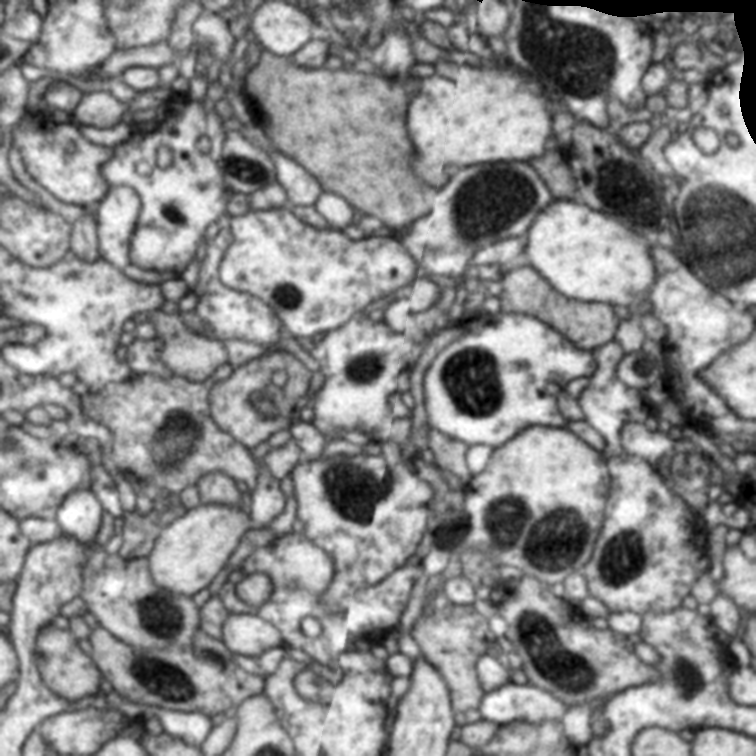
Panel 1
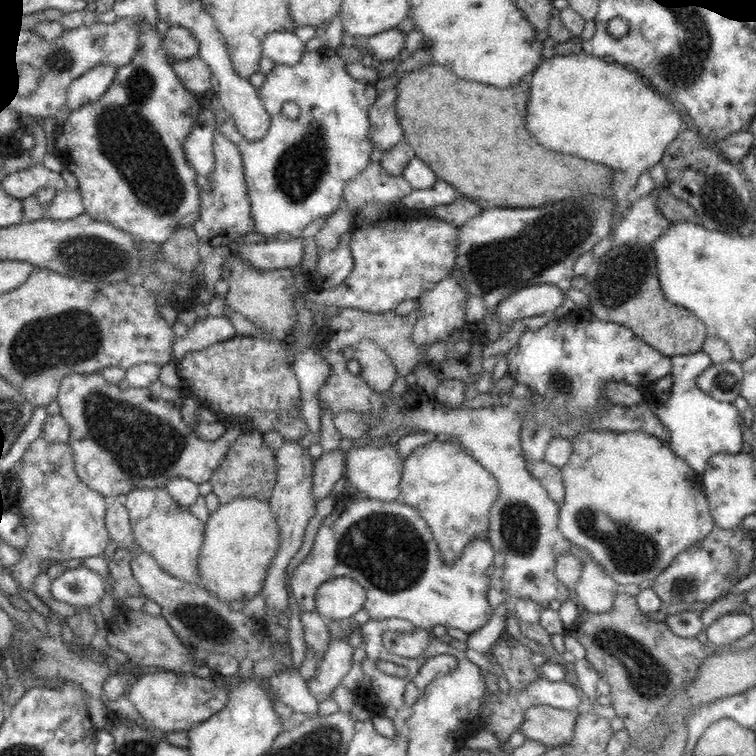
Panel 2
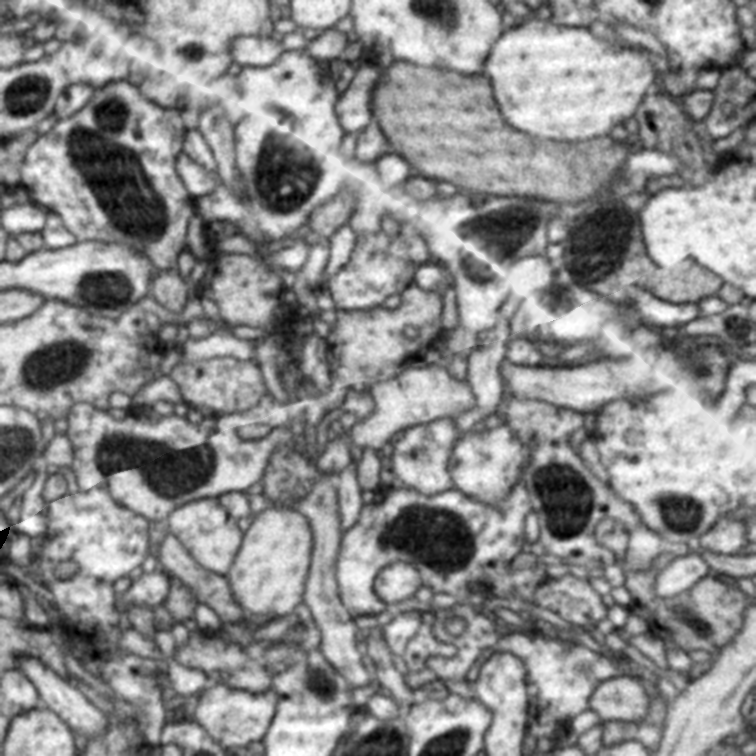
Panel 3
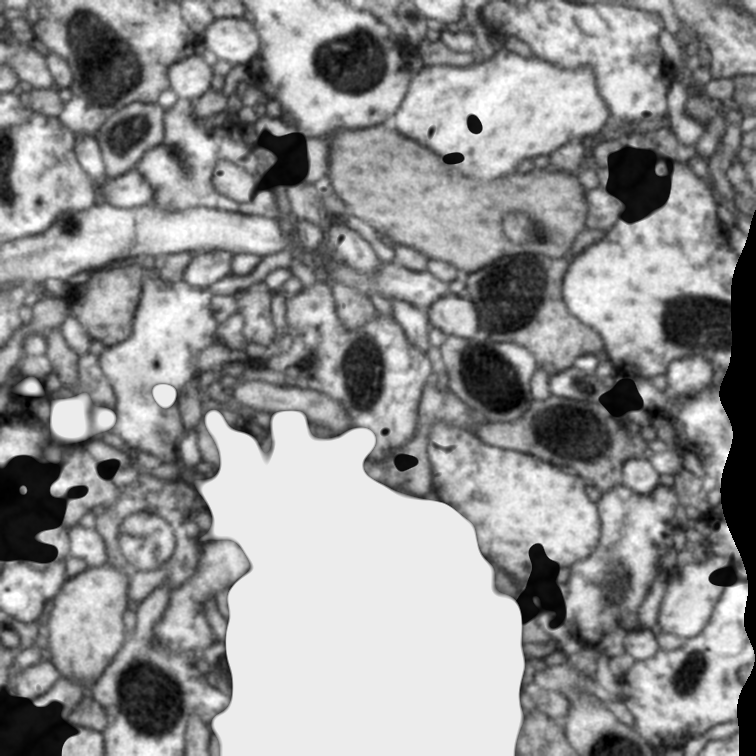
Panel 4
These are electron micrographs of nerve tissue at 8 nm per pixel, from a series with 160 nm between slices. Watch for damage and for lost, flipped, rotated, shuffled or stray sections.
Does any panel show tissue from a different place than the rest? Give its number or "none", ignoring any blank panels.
none

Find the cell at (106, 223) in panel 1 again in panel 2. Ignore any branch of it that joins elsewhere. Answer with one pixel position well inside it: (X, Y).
(225, 215)

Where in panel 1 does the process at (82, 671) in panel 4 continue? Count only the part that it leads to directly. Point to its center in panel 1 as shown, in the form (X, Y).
(187, 554)

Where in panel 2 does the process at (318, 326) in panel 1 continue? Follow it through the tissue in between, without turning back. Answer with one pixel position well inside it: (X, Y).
(398, 253)

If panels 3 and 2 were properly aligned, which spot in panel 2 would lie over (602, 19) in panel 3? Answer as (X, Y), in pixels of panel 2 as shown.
(651, 52)

